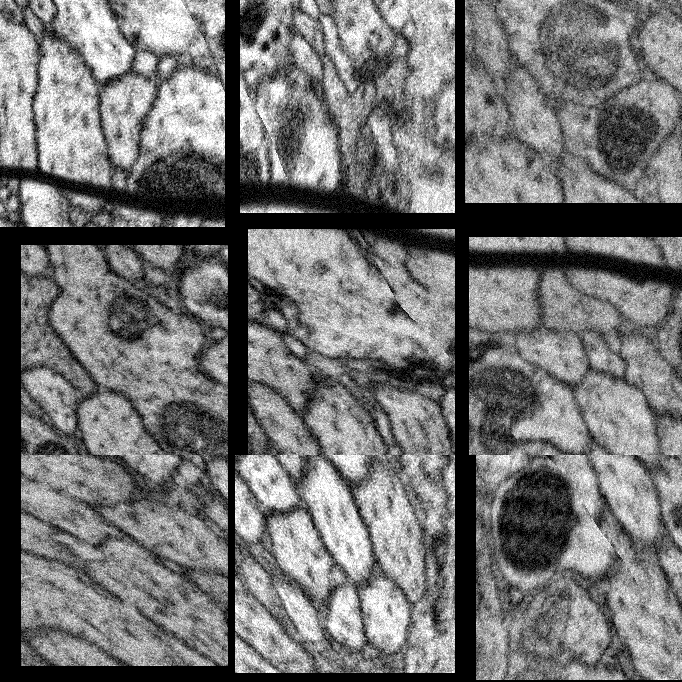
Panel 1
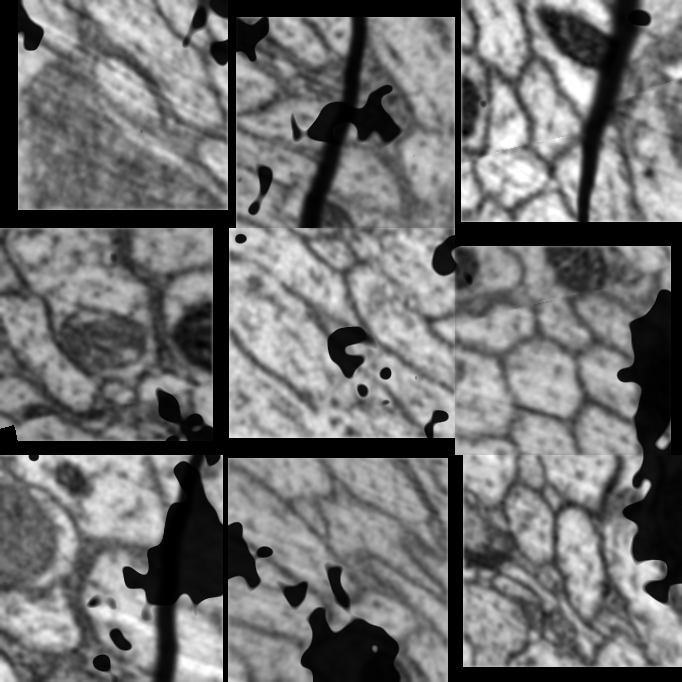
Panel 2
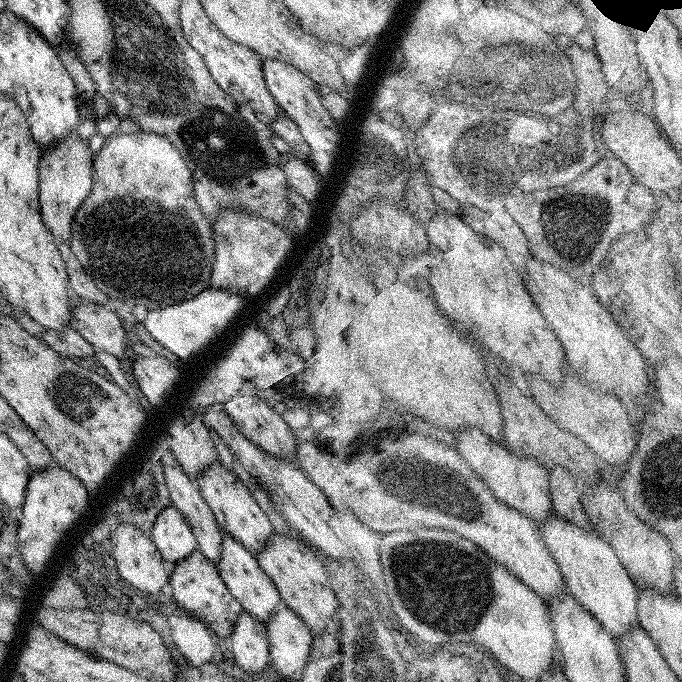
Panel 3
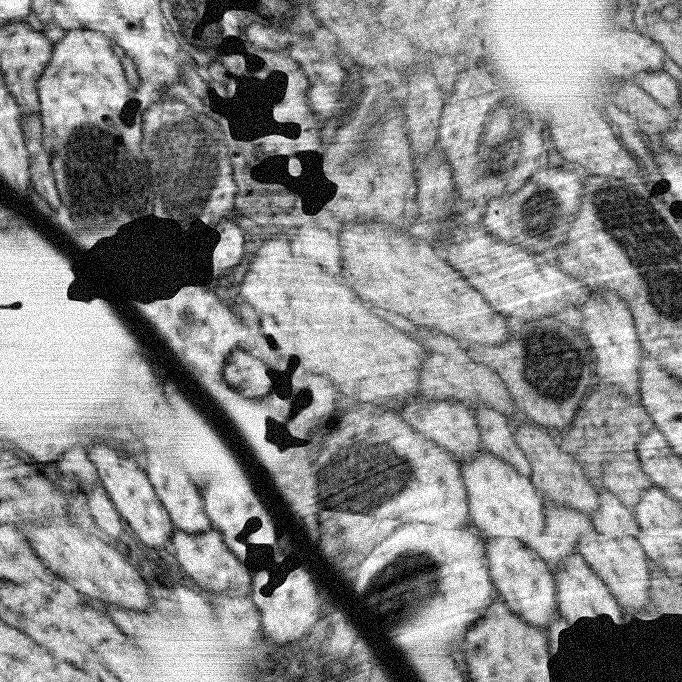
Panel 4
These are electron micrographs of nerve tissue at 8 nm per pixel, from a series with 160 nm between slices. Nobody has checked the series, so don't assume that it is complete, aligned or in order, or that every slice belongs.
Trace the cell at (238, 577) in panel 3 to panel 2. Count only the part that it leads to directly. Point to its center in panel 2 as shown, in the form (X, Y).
(508, 140)

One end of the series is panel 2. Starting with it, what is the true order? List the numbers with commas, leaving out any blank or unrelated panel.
2, 4, 1, 3

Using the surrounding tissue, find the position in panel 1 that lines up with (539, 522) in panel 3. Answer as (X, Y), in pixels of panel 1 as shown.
(588, 408)

